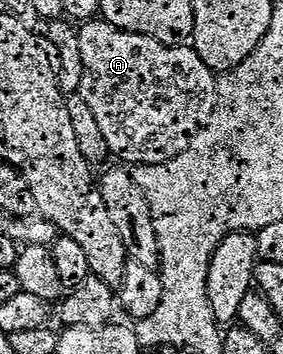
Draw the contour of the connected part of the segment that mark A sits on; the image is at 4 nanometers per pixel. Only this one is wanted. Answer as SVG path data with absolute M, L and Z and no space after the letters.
M95 17L83 22L77 28L78 40L80 41L80 57L82 58L82 85L80 96L86 102L86 107L90 110L90 115L94 118L94 123L98 126L98 131L102 134L102 139L106 142L106 147L115 155L115 160L126 165L156 165L157 163L167 163L172 161L184 149L188 149L191 139L205 127L207 121L212 117L214 106L218 104L218 79L215 72L200 58L193 46L183 45L180 47L169 47L160 41L156 41L147 35L137 35L116 29L116 25L106 22L101 17Z

